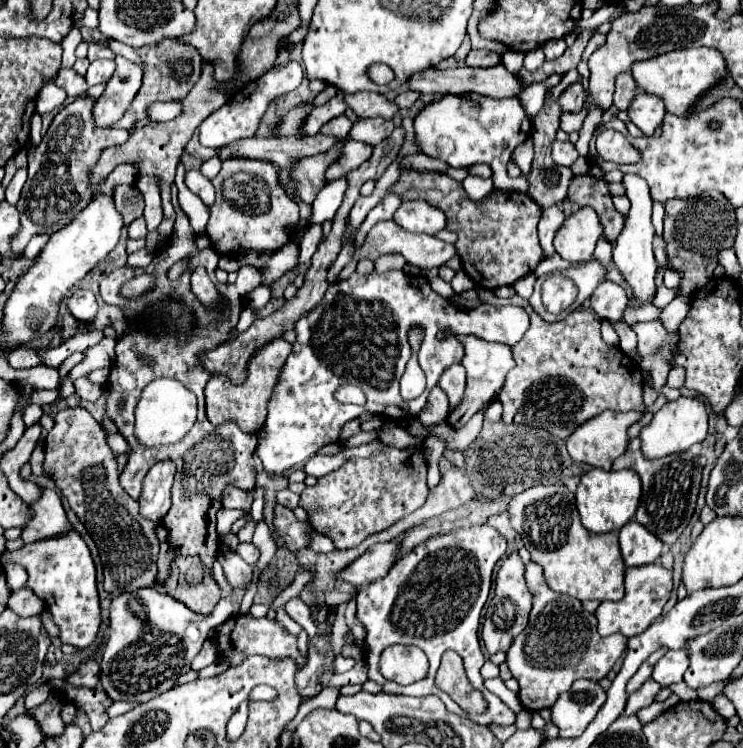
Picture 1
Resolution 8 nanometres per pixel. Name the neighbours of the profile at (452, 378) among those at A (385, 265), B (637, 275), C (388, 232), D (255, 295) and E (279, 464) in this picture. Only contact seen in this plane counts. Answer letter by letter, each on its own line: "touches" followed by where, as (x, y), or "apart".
A: apart
B: apart
C: apart
D: apart
E: touches (444, 370)

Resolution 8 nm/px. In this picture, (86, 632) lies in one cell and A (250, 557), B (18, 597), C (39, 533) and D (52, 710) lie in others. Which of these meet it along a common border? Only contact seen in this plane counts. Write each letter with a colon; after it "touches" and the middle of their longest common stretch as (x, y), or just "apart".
A: apart
B: touches (36, 594)
C: touches (49, 538)
D: apart

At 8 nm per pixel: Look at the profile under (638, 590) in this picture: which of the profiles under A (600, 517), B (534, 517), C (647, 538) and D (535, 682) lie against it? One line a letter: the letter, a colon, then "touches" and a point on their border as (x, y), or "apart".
A: apart
B: touches (623, 590)
C: touches (641, 565)
D: touches (606, 635)

